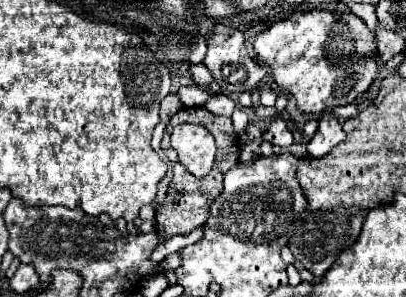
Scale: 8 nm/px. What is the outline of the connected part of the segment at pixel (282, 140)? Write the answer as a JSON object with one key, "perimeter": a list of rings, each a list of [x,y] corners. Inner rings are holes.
{"perimeter":[[[275,118],[269,128],[263,132],[263,138],[275,146],[281,146],[281,148],[287,148],[293,144],[293,134],[289,132],[289,128],[285,126],[285,122],[281,118]]]}

